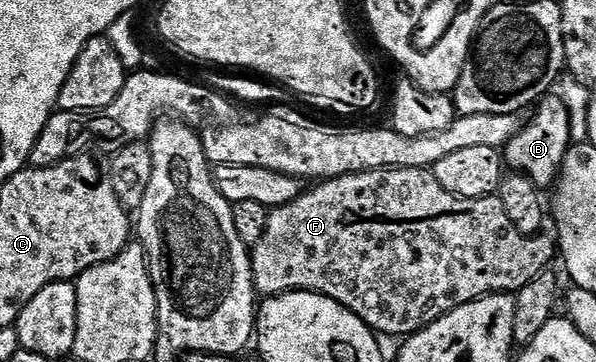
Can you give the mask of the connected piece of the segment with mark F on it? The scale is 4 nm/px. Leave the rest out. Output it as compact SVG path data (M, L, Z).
M372 169L362 173L348 173L342 177L330 177L314 185L317 186L310 193L309 190L302 192L301 196L291 203L269 210L263 239L259 239L259 243L251 249L254 290L258 294L263 293L266 298L289 292L311 292L329 296L357 315L377 335L386 333L389 337L404 339L409 334L417 333L423 327L435 323L435 319L455 311L455 307L463 307L467 303L478 301L480 297L487 297L491 293L516 295L520 289L527 287L527 283L531 283L531 279L535 279L552 266L549 264L552 263L553 257L555 261L554 238L545 237L546 235L523 235L523 231L519 231L515 223L511 223L507 211L503 211L500 196L467 199L451 195L451 191L444 189L429 169Z

